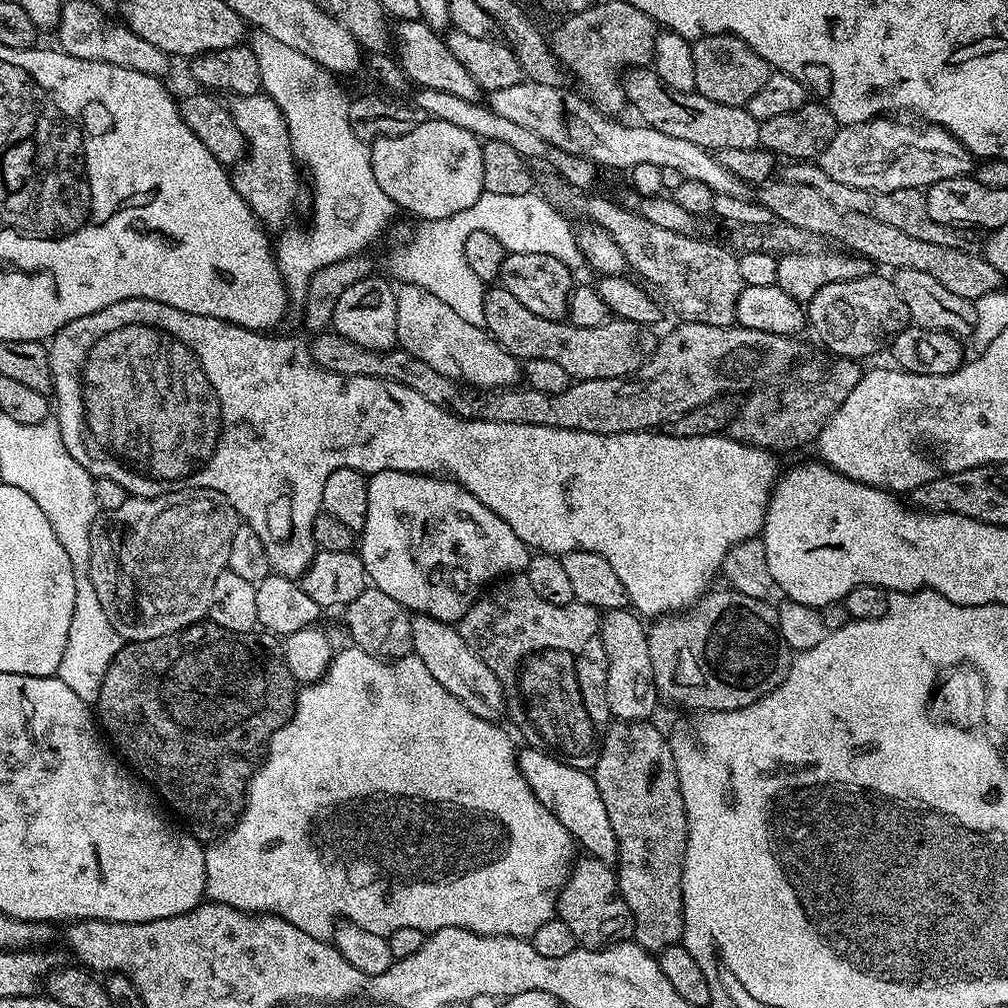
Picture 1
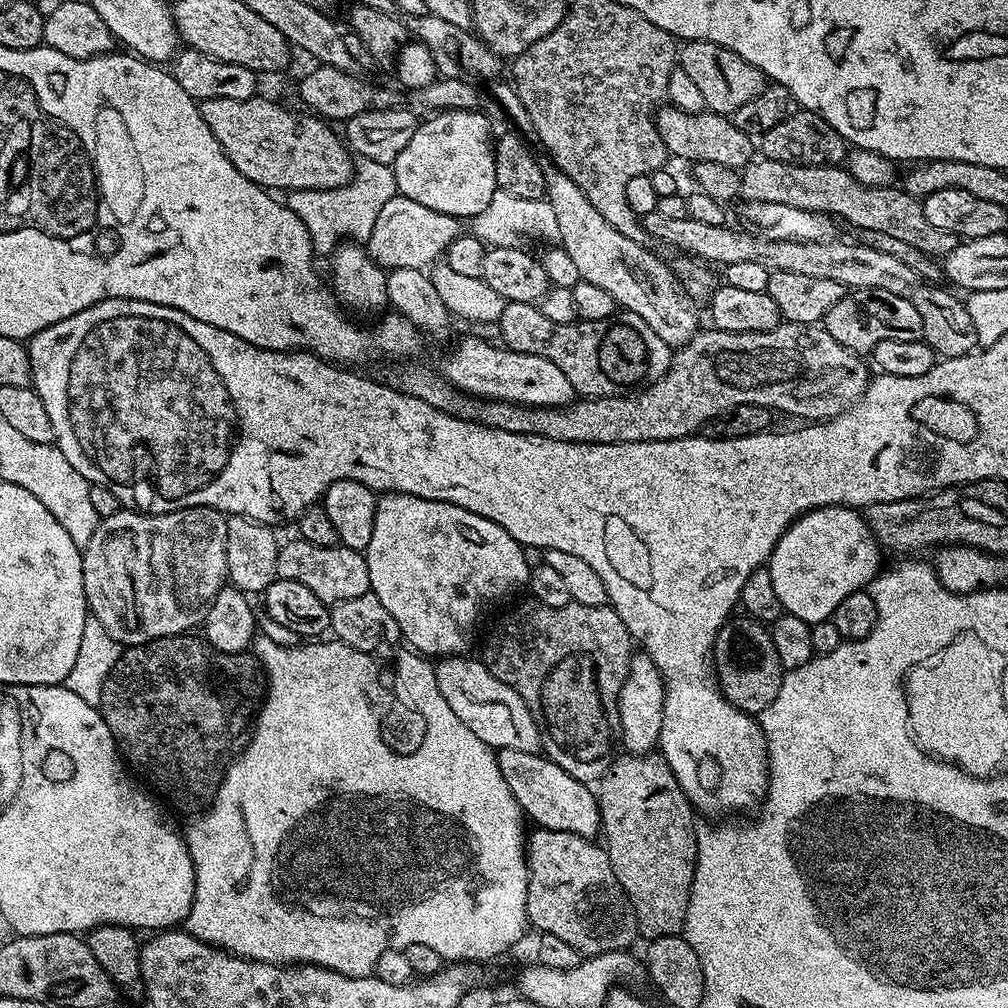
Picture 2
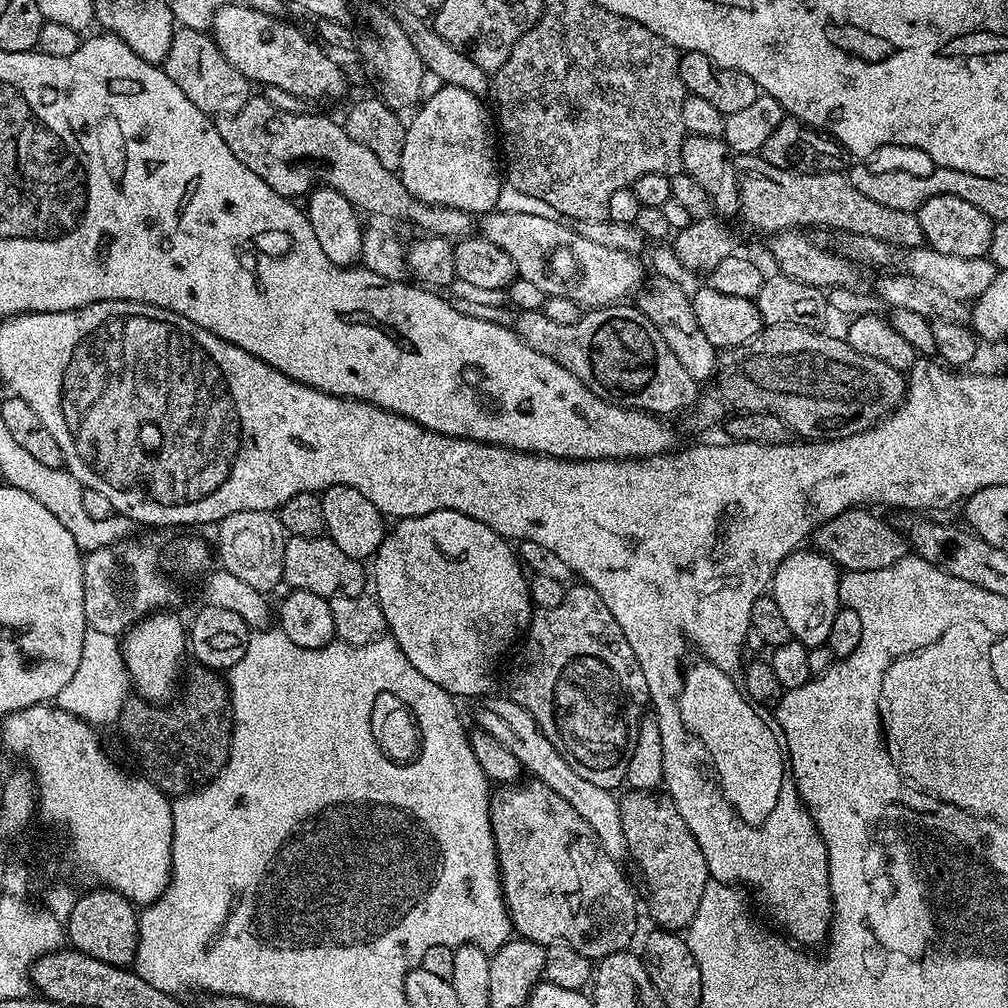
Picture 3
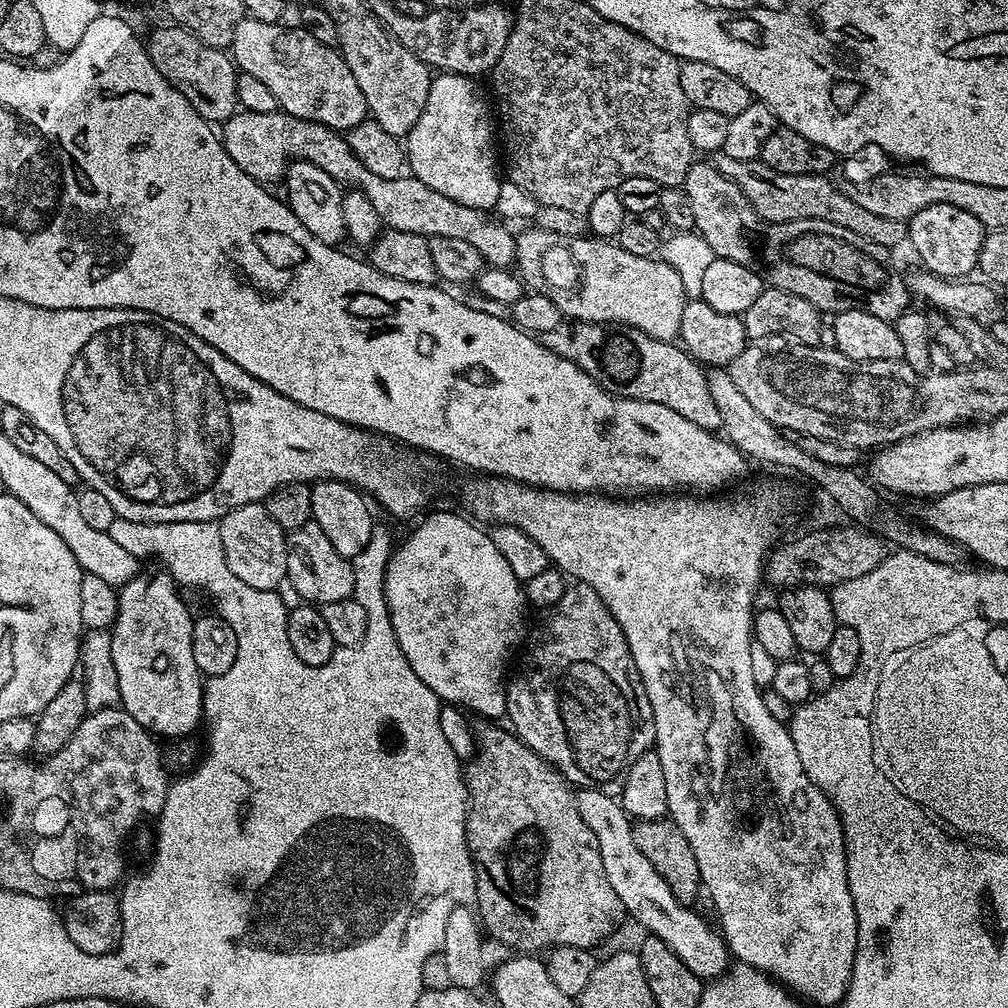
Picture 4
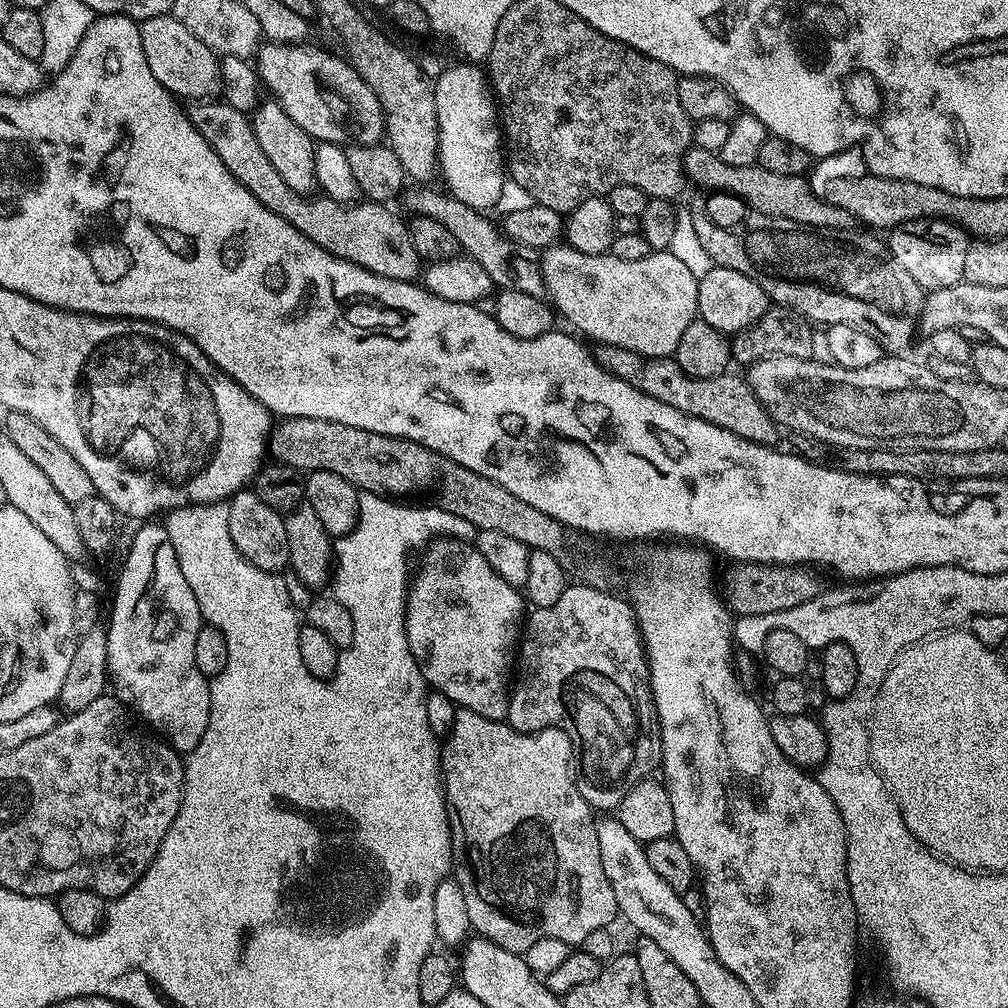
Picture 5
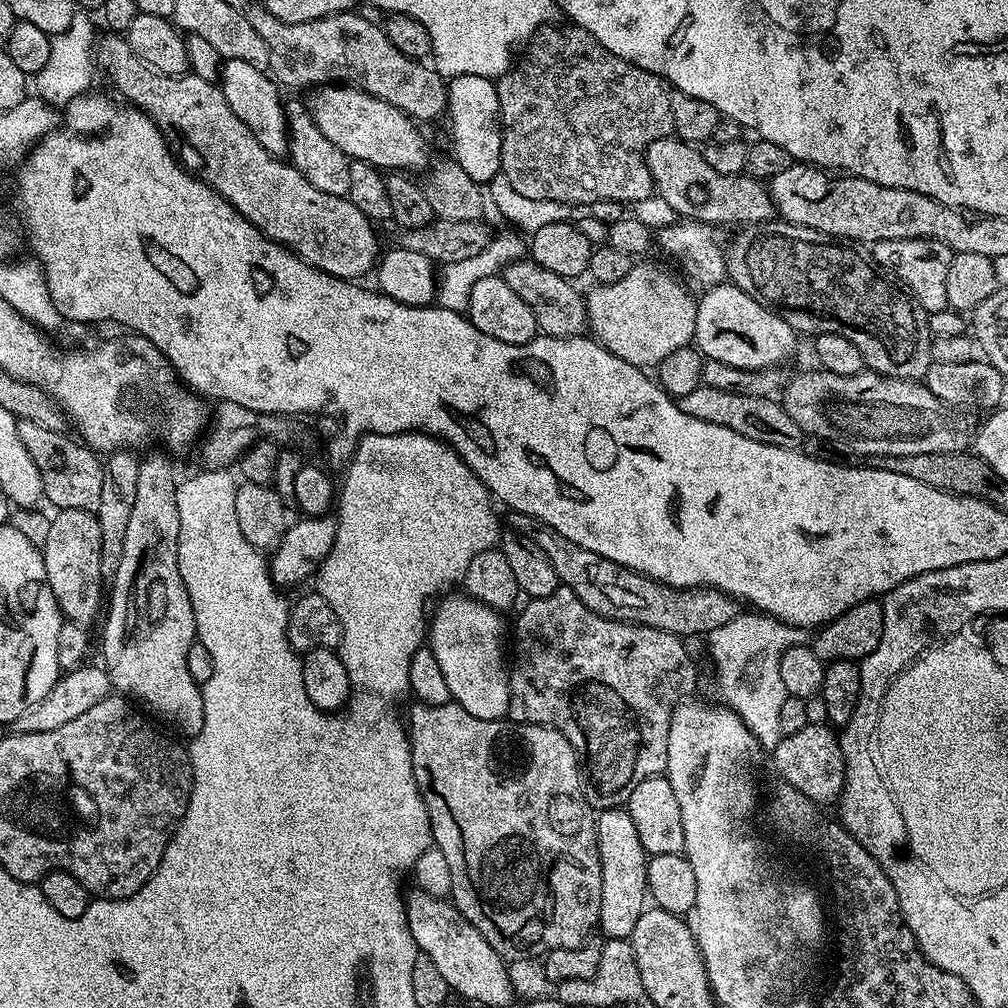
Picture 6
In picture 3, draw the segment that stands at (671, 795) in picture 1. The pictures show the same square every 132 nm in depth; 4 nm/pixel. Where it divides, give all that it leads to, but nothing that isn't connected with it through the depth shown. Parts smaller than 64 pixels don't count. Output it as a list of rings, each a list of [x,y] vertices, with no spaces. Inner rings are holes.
[[[656,790],[625,793],[619,797],[622,834],[626,836],[628,856],[640,867],[648,887],[646,911],[661,929],[679,933],[687,929],[698,910],[698,902],[702,902],[702,890],[706,890],[710,879],[706,858],[702,858],[698,842],[682,814],[678,814],[671,796]]]

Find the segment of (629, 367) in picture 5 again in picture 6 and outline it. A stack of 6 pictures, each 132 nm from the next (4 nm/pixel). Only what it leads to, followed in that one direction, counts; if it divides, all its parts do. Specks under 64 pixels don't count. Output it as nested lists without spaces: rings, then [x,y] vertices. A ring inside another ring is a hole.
[[[701,386],[690,390],[690,394],[679,397],[678,403],[682,414],[698,418],[698,422],[726,426],[726,430],[734,430],[734,434],[742,434],[742,438],[754,438],[754,442],[766,442],[783,448],[801,447],[802,433],[798,422],[794,422],[794,418],[786,414],[783,403],[775,399],[750,394],[730,394],[730,390],[714,390]]]

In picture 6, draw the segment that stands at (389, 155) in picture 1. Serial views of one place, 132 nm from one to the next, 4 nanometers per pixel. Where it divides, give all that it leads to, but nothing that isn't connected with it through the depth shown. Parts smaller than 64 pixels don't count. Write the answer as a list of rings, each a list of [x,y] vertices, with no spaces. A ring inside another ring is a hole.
[[[462,74],[453,76],[447,81],[448,107],[446,121],[452,127],[452,152],[456,164],[474,178],[481,186],[501,173],[500,155],[502,154],[502,121],[498,106],[498,90],[496,80],[482,78],[478,74]]]

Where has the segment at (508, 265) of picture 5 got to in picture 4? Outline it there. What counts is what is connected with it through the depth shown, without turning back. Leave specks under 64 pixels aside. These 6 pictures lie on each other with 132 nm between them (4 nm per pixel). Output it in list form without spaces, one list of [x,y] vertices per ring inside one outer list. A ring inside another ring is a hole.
[[[238,110],[229,120],[223,121],[222,128],[222,151],[228,155],[228,159],[235,162],[250,178],[254,178],[260,184],[272,186],[272,183],[283,181],[289,164],[293,160],[309,160],[314,166],[322,166],[330,178],[334,178],[342,186],[356,189],[373,203],[374,209],[381,216],[381,222],[393,232],[409,232],[419,236],[442,238],[458,238],[462,242],[470,242],[470,246],[478,246],[478,254],[482,254],[485,265],[493,268],[513,267],[516,258],[516,236],[508,233],[509,225],[501,222],[491,211],[474,206],[462,206],[462,202],[454,202],[446,198],[446,194],[438,194],[438,190],[430,190],[426,182],[417,180],[409,174],[402,178],[378,178],[378,174],[370,174],[366,166],[362,164],[350,150],[347,139],[333,128],[322,126],[318,122],[303,120],[297,116],[290,116],[287,112],[279,110],[270,114],[258,114],[257,112],[245,112]]]

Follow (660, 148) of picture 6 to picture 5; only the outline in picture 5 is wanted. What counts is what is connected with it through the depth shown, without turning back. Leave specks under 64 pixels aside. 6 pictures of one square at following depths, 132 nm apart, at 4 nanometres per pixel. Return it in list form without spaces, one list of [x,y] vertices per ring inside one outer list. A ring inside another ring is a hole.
[[[692,146],[684,154],[684,175],[700,188],[708,188],[709,193],[726,192],[729,196],[739,196],[749,209],[761,212],[764,218],[782,218],[790,222],[798,222],[807,228],[821,230],[848,230],[853,227],[852,216],[823,200],[819,194],[807,184],[804,176],[787,176],[774,174],[770,170],[762,170],[759,164],[750,166],[726,166],[722,158],[710,150]]]

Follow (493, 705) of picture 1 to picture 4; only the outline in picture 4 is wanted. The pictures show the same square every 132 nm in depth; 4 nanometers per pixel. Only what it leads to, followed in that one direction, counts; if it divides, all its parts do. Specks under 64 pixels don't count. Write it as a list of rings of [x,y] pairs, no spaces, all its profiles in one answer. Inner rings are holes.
[[[587,787],[576,792],[578,814],[582,814],[582,822],[586,822],[586,826],[590,826],[590,830],[594,830],[594,838],[598,838],[598,854],[602,854],[602,870],[606,870],[606,879],[610,881],[614,894],[618,894],[618,902],[622,902],[625,913],[631,919],[637,920],[647,930],[649,936],[662,938],[662,942],[666,942],[666,946],[670,946],[670,950],[674,950],[674,954],[678,954],[678,958],[682,958],[686,962],[686,966],[701,982],[711,982],[717,976],[723,976],[730,967],[730,953],[727,944],[724,943],[724,937],[713,927],[711,929],[698,913],[692,912],[696,910],[693,910],[689,905],[680,904],[674,898],[674,894],[670,890],[670,886],[666,886],[662,874],[658,874],[658,870],[654,870],[654,866],[650,863],[650,858],[646,858],[646,854],[642,854],[642,850],[638,850],[638,842],[634,842],[633,821],[627,810],[620,804],[619,799],[613,793],[611,796],[608,793],[611,791],[605,790],[603,787]]]

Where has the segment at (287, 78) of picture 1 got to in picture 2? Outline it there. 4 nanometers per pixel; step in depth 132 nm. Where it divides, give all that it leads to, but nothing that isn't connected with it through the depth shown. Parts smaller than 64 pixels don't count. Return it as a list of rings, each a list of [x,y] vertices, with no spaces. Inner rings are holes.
[[[361,159],[355,165],[352,179],[341,188],[288,192],[286,203],[306,226],[313,249],[317,253],[328,254],[345,238],[352,242],[367,241],[378,219],[378,212],[394,195],[397,195],[395,171],[389,165]]]

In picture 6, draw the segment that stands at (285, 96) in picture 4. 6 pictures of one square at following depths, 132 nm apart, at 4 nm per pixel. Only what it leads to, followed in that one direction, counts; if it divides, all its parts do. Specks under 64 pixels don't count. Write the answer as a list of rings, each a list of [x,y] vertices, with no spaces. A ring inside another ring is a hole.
[[[339,82],[317,87],[309,96],[312,97],[307,97],[306,107],[318,130],[322,130],[338,150],[345,152],[349,160],[361,160],[381,170],[403,170],[408,174],[429,167],[428,144],[416,129],[419,127],[411,116],[390,106],[390,102],[382,102],[382,98],[374,98],[361,88]]]

